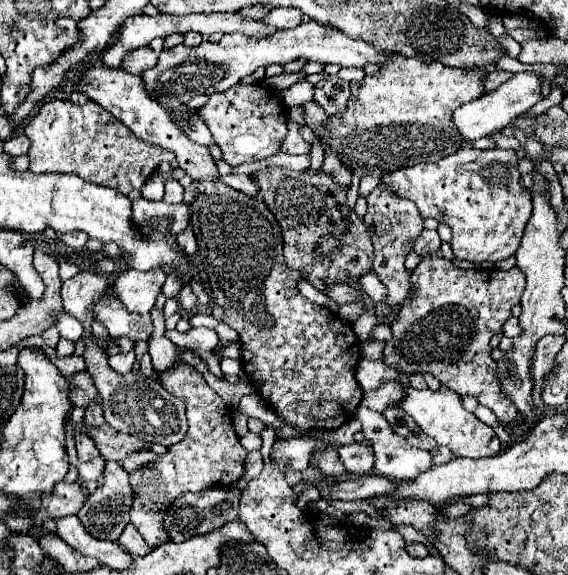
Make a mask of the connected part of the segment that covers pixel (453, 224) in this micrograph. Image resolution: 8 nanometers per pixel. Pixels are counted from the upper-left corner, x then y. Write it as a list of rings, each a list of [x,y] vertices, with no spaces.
[[[465,147],[459,153],[453,153],[437,163],[419,163],[413,167],[397,169],[383,177],[383,183],[387,183],[397,195],[411,199],[423,217],[435,217],[441,223],[447,223],[453,229],[451,247],[457,259],[477,263],[477,261],[503,261],[511,255],[515,255],[523,229],[531,217],[533,201],[529,189],[523,189],[521,175],[517,169],[517,155],[515,151],[505,149],[473,149]]]

